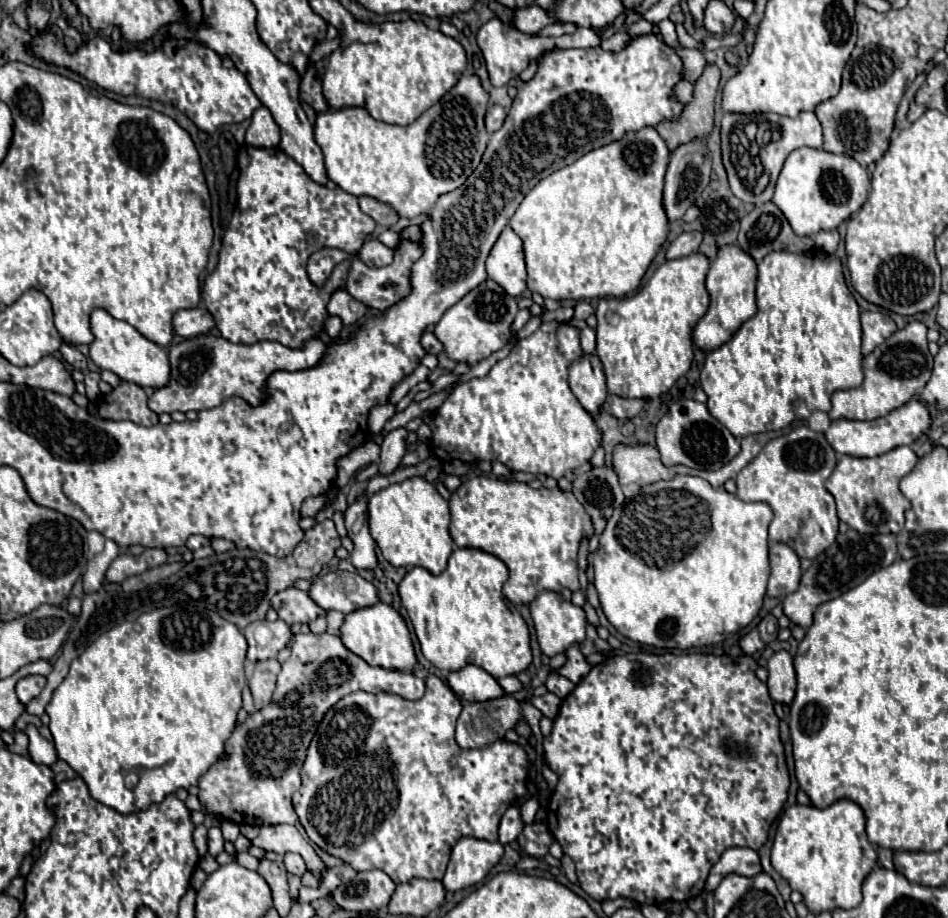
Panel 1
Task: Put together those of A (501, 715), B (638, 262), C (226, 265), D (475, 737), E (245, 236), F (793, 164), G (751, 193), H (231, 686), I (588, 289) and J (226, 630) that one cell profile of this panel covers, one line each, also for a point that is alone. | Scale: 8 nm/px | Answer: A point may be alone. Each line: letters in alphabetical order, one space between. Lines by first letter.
A D
B I
C E
F
G
H J

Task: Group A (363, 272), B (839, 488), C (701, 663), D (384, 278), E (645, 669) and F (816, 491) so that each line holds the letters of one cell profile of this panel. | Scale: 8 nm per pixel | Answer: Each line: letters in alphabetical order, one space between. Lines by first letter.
A D
B
C E
F

